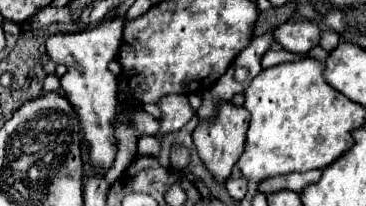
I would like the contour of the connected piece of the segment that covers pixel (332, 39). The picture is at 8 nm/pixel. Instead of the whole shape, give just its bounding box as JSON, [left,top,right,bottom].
[319,30,339,50]

